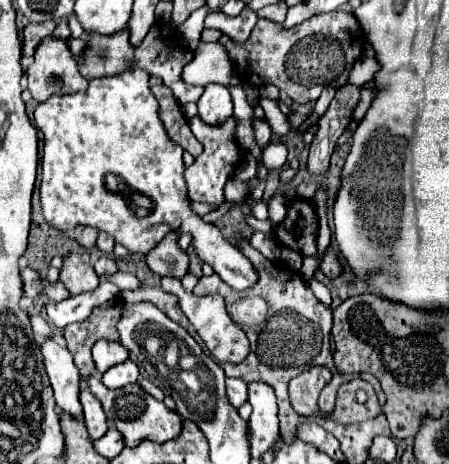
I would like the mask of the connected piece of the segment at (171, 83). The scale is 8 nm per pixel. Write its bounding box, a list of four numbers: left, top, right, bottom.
[81,27,205,105]

